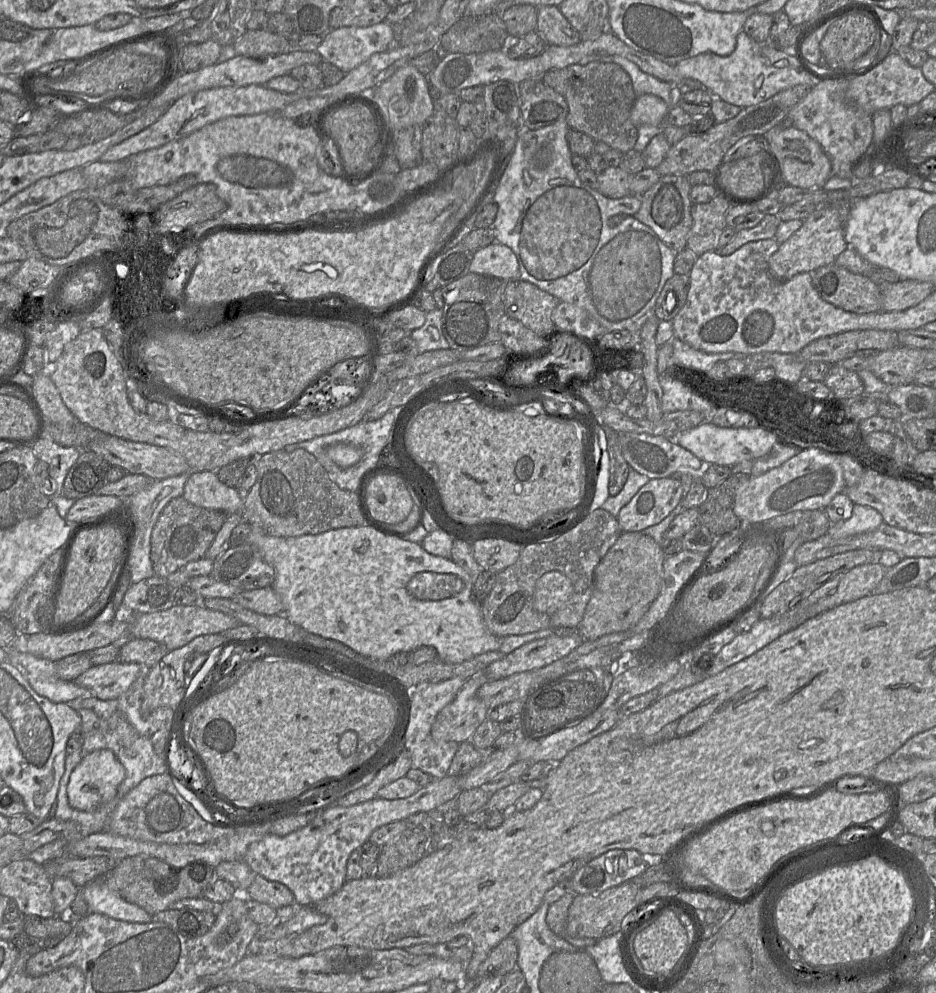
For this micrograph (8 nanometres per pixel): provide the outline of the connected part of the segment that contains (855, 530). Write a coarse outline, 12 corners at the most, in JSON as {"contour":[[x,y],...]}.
{"contour":[[854,504],[851,517],[828,533],[844,538],[873,531],[883,523],[874,508]]}

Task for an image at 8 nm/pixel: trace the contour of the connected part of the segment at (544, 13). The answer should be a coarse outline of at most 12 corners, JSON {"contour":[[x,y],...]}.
{"contour":[[559,6],[538,8],[536,31],[548,45],[573,46],[580,33]]}

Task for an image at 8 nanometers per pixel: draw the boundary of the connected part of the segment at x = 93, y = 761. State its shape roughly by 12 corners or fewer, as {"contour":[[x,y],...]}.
{"contour":[[110,749],[85,754],[70,775],[69,804],[112,800],[126,769]]}

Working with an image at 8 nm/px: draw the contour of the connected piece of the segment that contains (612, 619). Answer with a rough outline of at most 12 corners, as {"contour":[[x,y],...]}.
{"contour":[[622,532],[594,571],[583,641],[632,628],[657,597],[662,547]]}

